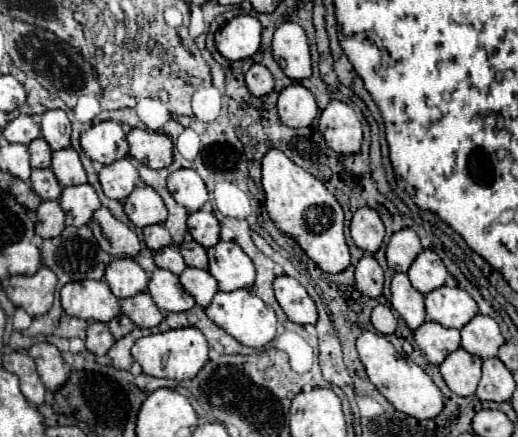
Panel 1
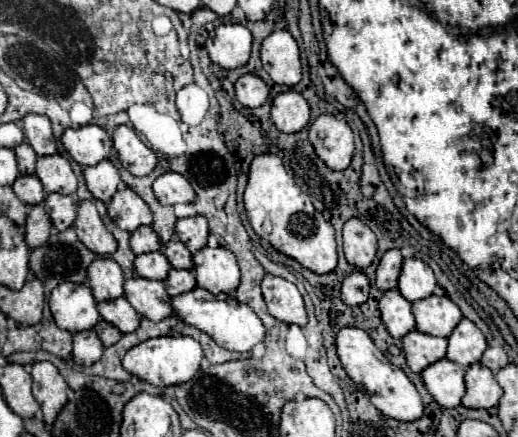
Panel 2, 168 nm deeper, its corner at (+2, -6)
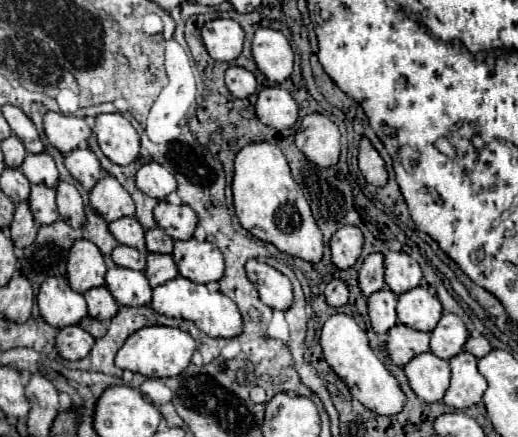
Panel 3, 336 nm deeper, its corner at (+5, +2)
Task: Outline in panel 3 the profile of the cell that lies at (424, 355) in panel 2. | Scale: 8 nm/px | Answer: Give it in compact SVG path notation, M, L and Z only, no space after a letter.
M395 324L387 332L385 348L393 364L405 366L413 356L429 352L429 334L413 330L405 324Z

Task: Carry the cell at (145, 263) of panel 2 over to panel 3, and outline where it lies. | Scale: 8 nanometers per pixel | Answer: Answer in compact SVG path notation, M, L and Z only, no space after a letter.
M119 244L115 252L111 252L111 260L121 266L121 268L131 268L131 270L145 270L145 254L141 254L135 248Z

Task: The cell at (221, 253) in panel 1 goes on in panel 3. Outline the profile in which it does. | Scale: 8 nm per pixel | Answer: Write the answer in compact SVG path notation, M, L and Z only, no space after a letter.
M195 238L177 240L171 256L179 268L179 276L191 282L215 282L225 272L223 254L211 242L197 242Z

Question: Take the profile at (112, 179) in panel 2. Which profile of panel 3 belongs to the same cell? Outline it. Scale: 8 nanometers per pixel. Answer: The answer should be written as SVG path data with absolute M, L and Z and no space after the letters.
M89 148L71 150L69 154L65 154L63 162L65 162L65 168L69 170L69 174L85 190L91 190L95 186L95 182L103 176L103 168L101 168L99 160L95 158L95 154Z

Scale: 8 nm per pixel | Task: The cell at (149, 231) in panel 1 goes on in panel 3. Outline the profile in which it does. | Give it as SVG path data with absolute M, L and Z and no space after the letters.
M119 218L119 220L109 222L109 232L117 238L119 244L137 248L139 252L147 252L145 250L145 230L135 218Z

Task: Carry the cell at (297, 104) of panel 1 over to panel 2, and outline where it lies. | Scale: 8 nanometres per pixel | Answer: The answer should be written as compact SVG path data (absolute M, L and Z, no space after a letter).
M288 90L278 94L272 100L272 122L280 132L292 134L300 132L310 120L310 106L304 96L296 90Z

